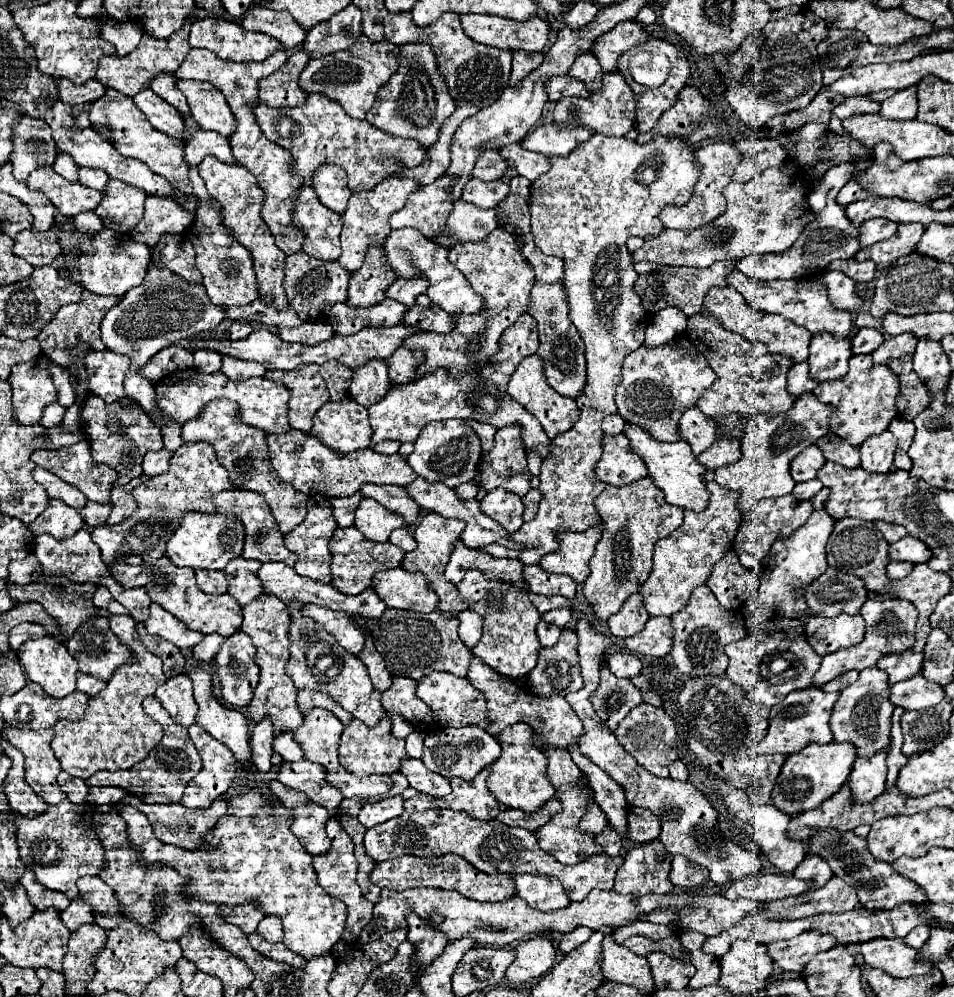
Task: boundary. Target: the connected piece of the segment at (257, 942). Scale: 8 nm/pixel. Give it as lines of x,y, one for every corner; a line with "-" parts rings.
258,933
248,935
248,941
250,941
250,945
252,945
258,953
262,953
264,957
268,957
268,959
272,959
272,961
286,963
286,965
296,967
296,969
300,969
300,967
306,965
304,957
296,955
294,951
290,951
284,943
268,943
268,941
264,941

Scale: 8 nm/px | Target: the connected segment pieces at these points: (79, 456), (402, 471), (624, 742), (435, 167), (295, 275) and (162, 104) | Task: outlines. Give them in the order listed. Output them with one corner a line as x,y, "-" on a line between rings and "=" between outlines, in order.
86,441
74,443
70,447
62,447
62,449
38,449
32,453
32,461
38,467
44,467
48,471
52,471
54,475
58,475
60,479
68,481
70,485
76,485
90,501
98,501
98,503
108,503
110,499
110,485
116,479
116,471
112,471
110,467
104,467
102,463
96,463
90,455
90,447
=
290,429
286,433
272,433
268,435
268,451
270,451
270,461
276,473
280,475
282,481
290,483
296,491
304,495
314,495
322,493
328,497
350,497
358,493
358,487
362,483
374,483
374,485
408,485
412,479
418,475
412,471
412,467
406,465
406,459
402,455
392,455
384,457
376,453
372,447
340,455
332,447
326,447
320,443
316,435
310,435
306,431
=
640,703
638,707
634,707
628,713
628,717
624,717
624,721
620,723
620,727
618,727
618,731
614,735
616,735
618,743
638,761
638,765
648,769
656,777
668,777
668,765
674,759
680,757
678,747
676,747
674,721
664,709
658,709
654,705
=
388,13
384,17
384,33
386,33
386,39
396,43
396,45
428,43
432,47
434,55
436,55
438,73
446,81
448,91
450,91
450,95
456,103
456,111
440,127
440,139
428,149
430,151
428,159
420,167
400,173
402,177
416,177
416,181
420,181
422,185
428,185
428,183
434,183
438,177
442,177
446,173
446,169
450,165
452,137
454,137
456,129
460,127
460,123
466,117
476,115
480,109
494,103
500,97
500,93
508,87
508,77
510,77
510,67
512,67
512,55
514,53
510,49
478,45
476,41
468,39
464,35
462,27
460,27
460,15
442,15
442,19
436,21
432,27
416,27
412,23
410,13
404,13
404,15
=
298,251
298,253
286,257
284,273
286,273
284,289
286,289
288,303
290,303
290,307
294,307
298,317
304,321
326,319
332,305
346,299
350,271
344,271
344,267
340,267
338,261
324,263
322,259
312,259
304,251
=
144,89
134,97
134,103
138,109
148,117
148,121
158,129
172,137
182,137
182,115
166,103
162,97
158,97
152,89

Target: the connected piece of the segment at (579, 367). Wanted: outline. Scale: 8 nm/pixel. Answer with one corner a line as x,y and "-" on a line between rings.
528,233
524,237
522,255
530,261
536,273
536,283
532,287
532,303
528,313
538,321
538,333
540,333
540,349
538,355
544,361
544,373
548,377
548,383
564,397
576,399
576,395
582,395
586,385
586,359
584,359
584,343
576,327
572,325
568,317
568,305
564,303
564,261
558,257
544,255
536,245
534,237

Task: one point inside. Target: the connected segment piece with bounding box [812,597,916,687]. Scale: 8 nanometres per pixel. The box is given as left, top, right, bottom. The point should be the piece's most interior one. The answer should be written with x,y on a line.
891,632

